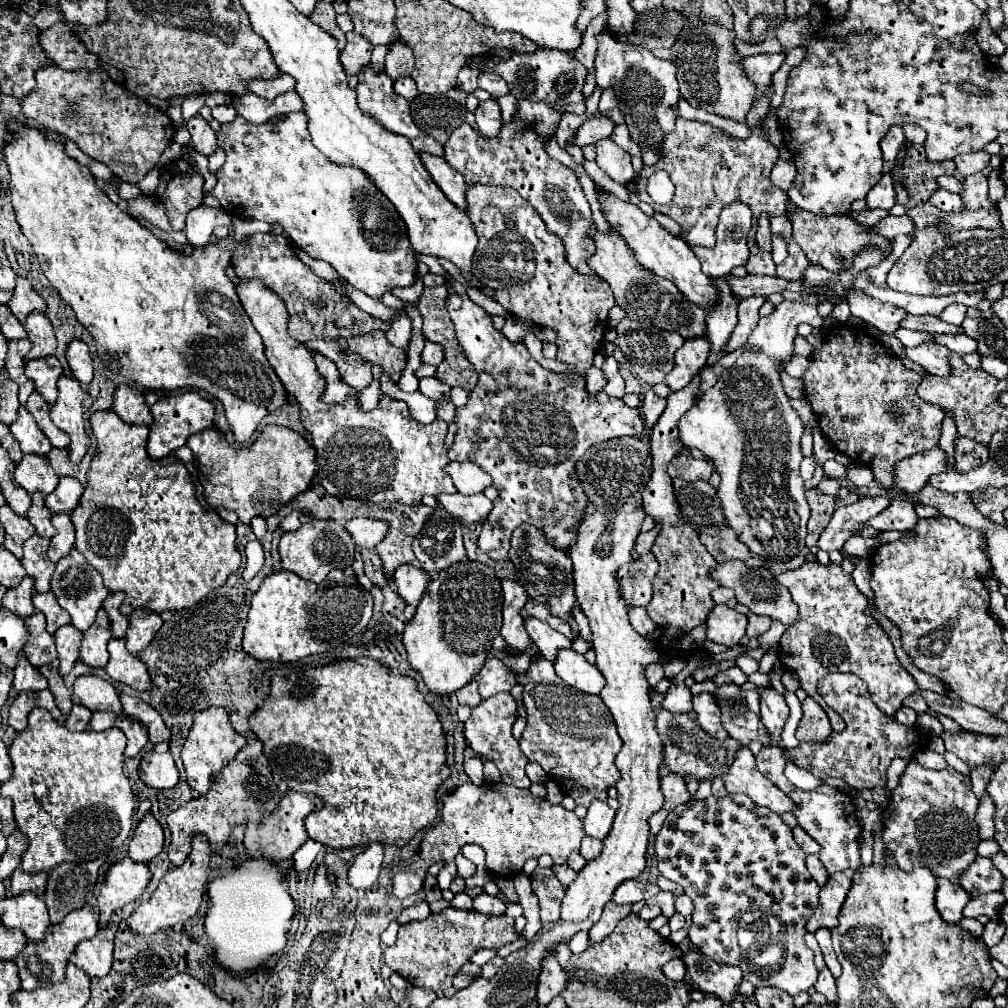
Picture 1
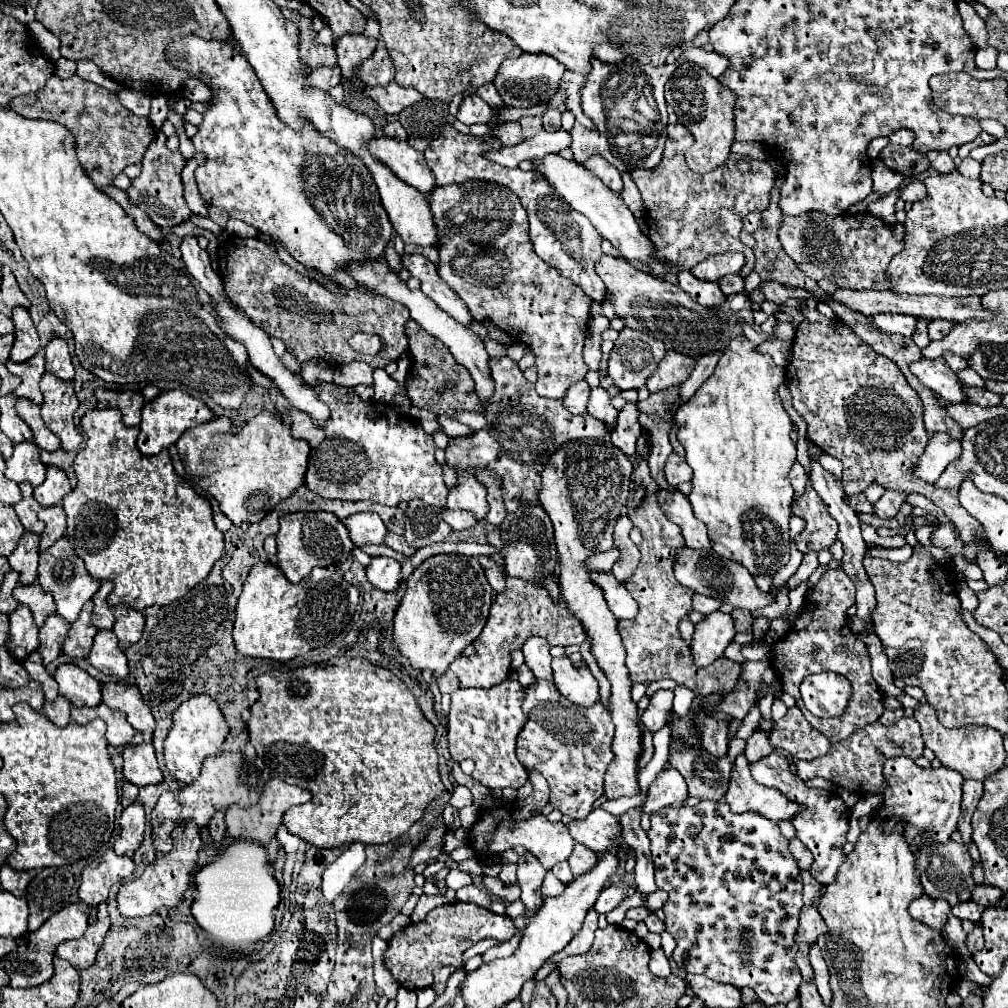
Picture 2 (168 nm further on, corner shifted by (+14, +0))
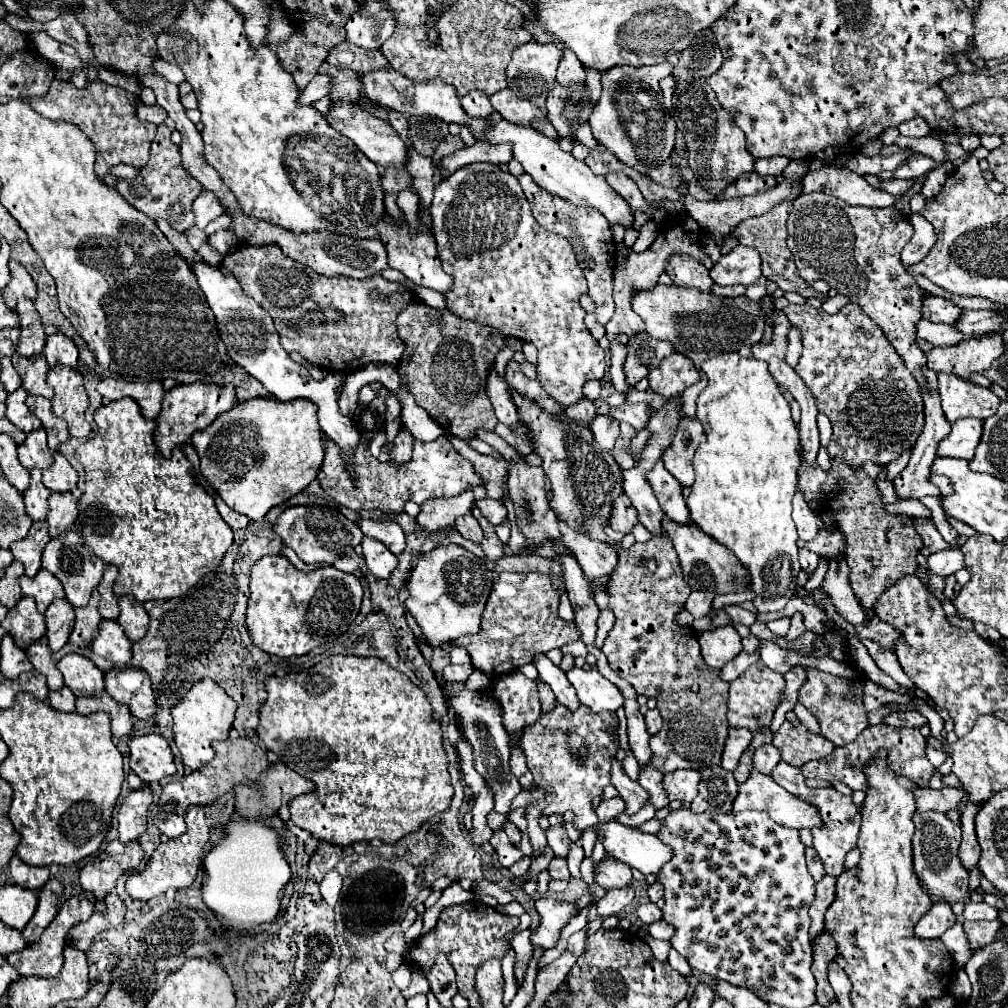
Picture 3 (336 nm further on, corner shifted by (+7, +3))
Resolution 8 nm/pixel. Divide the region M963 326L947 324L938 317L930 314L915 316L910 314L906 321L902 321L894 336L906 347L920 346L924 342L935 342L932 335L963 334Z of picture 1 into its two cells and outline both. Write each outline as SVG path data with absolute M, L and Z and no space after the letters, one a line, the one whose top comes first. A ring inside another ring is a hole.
M910 314L906 321L902 321L901 327L911 329L913 331L928 332L931 335L954 335L963 334L963 326L955 326L953 324L947 324L938 317L930 314L915 316Z
M900 326L899 330L895 331L894 336L902 342L906 347L920 346L924 342L935 342L932 335L928 332L913 331Z

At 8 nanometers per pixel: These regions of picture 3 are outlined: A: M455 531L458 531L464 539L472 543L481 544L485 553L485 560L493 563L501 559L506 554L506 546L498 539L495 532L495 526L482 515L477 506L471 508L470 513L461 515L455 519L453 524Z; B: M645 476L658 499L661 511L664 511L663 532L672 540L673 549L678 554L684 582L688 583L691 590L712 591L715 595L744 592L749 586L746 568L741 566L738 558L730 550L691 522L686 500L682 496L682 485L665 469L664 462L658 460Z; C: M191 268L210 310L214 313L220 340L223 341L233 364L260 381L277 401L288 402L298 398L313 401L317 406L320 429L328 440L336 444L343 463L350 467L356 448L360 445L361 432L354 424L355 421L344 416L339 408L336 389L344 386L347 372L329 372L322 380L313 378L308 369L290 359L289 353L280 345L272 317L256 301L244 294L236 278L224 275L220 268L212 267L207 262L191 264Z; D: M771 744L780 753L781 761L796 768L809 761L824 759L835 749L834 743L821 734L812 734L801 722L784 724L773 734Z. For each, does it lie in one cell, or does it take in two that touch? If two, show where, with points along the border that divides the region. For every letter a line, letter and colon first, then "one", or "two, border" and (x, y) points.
A: two, border (470, 512), (482, 529), (483, 538), (481, 544)
B: two, border (664, 514), (673, 521), (683, 524), (691, 523)
C: one
D: one

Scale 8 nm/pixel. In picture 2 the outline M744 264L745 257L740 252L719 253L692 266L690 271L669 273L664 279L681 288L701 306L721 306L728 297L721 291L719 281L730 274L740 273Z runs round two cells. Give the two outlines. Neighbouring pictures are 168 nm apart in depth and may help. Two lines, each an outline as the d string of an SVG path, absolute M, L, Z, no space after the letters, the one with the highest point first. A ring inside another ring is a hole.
M740 252L719 253L692 266L690 272L701 281L720 281L730 274L740 273L744 264L745 257Z
M682 270L681 273L669 273L664 276L665 281L672 282L678 288L685 291L697 304L701 306L721 306L728 298L721 288L719 281L701 281L695 278L690 271Z

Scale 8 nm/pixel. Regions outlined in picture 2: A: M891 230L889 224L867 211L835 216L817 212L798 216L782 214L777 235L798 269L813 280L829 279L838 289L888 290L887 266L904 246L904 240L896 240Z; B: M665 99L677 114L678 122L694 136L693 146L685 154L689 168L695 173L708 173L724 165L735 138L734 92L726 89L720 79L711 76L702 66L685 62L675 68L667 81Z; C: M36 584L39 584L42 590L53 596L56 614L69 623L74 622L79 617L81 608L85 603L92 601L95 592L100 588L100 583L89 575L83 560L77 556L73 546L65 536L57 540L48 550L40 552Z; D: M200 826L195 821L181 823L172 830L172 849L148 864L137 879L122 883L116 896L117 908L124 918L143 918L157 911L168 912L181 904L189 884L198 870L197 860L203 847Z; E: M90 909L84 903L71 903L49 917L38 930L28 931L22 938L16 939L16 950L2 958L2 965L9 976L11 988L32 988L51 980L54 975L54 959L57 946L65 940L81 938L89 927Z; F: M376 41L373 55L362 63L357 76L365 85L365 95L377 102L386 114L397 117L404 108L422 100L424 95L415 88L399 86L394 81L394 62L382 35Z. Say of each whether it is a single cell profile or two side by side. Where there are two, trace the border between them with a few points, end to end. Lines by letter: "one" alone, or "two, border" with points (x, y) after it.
A: one
B: one
C: one
D: one
E: one
F: two, border (393, 81), (389, 81), (385, 85), (365, 87)

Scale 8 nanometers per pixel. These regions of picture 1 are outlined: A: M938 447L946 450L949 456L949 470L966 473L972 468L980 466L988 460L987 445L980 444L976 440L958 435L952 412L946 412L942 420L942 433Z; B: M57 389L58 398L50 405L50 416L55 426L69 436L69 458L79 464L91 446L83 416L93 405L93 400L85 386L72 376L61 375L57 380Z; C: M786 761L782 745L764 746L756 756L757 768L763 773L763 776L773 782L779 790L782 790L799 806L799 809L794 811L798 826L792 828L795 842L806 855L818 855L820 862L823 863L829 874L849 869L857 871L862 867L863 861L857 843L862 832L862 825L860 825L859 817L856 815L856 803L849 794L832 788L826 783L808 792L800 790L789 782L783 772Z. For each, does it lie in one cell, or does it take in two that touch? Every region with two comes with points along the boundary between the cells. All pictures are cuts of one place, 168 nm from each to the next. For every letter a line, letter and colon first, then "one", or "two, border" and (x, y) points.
A: two, border (957, 434), (953, 442), (955, 468)
B: one
C: two, border (798, 826), (820, 846), (818, 854)

